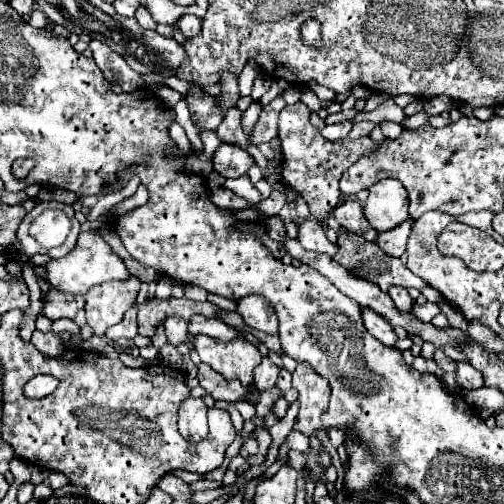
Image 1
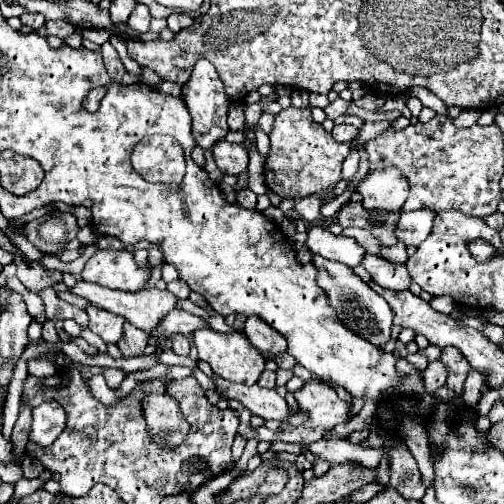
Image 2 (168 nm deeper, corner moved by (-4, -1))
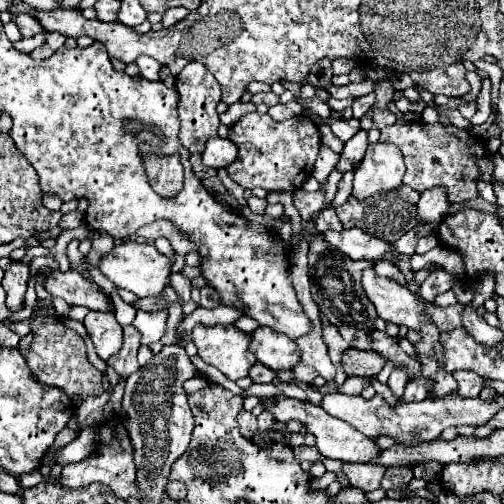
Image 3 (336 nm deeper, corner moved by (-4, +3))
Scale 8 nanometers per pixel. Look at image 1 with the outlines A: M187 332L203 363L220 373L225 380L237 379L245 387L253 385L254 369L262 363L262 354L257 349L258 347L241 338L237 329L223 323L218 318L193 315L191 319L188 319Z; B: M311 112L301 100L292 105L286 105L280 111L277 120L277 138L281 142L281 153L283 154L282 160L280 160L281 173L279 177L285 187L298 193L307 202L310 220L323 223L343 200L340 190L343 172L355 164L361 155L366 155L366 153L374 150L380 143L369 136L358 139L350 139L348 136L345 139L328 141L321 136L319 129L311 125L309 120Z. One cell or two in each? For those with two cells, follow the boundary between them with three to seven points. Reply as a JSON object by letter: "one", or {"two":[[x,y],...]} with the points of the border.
{"A":{"two":[[191,337],[198,333],[207,334],[218,340],[225,341],[240,337]]},"B":"one"}

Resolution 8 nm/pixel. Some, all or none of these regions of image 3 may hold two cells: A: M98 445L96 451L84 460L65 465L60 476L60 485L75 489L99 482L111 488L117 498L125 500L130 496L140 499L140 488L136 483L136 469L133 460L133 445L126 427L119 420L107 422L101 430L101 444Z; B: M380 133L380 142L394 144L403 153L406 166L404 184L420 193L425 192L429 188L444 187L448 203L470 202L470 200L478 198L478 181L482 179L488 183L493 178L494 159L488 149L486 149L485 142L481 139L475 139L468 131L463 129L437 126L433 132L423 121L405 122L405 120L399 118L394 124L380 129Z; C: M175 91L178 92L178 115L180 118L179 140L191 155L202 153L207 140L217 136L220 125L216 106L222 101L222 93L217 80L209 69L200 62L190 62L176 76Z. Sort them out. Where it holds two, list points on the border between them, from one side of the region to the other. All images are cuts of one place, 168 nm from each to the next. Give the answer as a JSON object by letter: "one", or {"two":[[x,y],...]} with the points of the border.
{"A":"one","B":"one","C":"one"}

